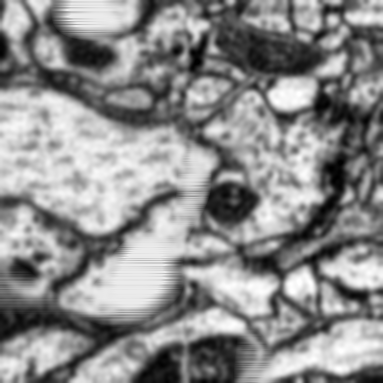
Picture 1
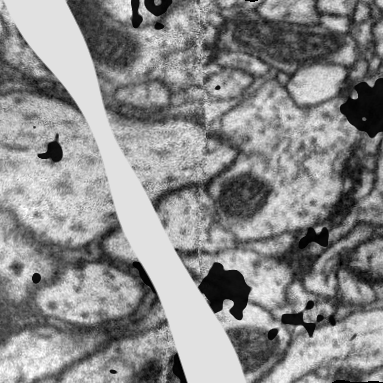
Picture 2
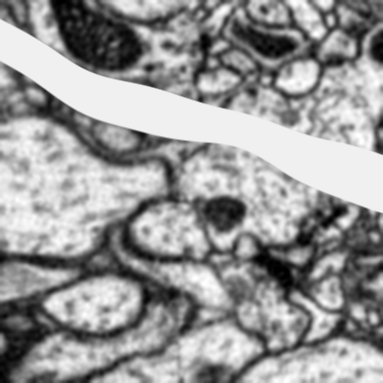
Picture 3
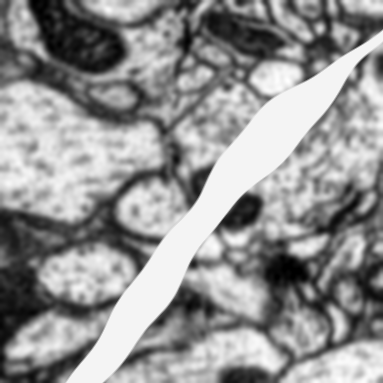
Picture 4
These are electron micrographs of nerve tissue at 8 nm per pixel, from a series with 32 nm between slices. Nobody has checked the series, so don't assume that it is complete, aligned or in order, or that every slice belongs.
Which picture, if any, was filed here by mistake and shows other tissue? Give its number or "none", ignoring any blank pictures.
none

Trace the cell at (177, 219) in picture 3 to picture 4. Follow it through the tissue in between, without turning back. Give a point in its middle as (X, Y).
(157, 206)

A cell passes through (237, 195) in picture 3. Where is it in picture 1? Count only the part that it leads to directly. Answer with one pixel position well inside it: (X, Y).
(280, 175)

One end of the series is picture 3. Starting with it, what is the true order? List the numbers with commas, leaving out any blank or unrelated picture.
3, 4, 2, 1

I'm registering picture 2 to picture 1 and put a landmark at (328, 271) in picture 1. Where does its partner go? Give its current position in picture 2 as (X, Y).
(346, 263)

